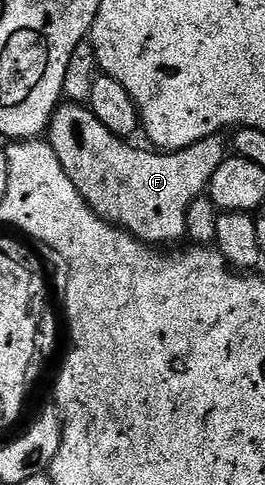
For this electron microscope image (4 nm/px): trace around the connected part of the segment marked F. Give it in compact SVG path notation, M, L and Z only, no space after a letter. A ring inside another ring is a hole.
M73 103L59 104L48 130L60 167L94 214L155 247L170 247L166 245L186 237L188 207L207 192L216 167L227 159L228 141L224 138L200 139L200 143L177 151L137 149L129 140L112 135L85 104Z

